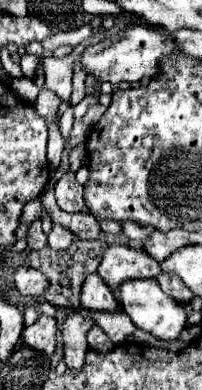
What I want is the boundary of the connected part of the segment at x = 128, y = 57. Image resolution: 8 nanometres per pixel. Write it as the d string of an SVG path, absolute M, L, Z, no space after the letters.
M137 24L117 32L113 38L107 38L99 44L85 48L85 52L81 54L81 64L87 70L87 74L97 78L99 82L111 82L111 84L139 82L143 76L147 78L155 76L159 72L159 60L163 56L169 56L175 48L177 46L169 36L161 36L159 32Z

